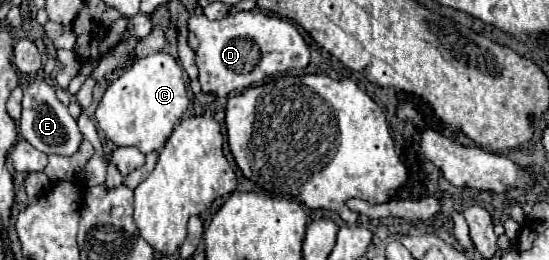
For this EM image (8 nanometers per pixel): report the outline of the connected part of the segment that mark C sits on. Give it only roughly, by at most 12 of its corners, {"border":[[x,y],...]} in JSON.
{"border":[[165,51],[133,61],[103,93],[107,141],[161,151],[189,107]]}

